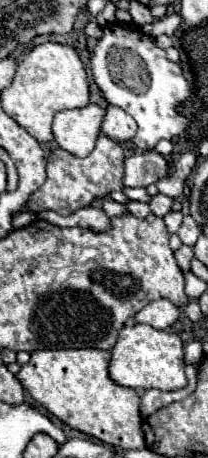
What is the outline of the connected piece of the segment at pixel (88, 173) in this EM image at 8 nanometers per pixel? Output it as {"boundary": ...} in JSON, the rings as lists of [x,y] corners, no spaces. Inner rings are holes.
{"boundary":[[[105,134],[97,138],[97,144],[87,158],[77,158],[61,148],[55,148],[47,158],[47,180],[37,192],[31,194],[27,208],[35,214],[53,210],[67,216],[83,206],[89,206],[95,198],[105,198],[113,190],[123,190],[123,160],[123,148]]]}

